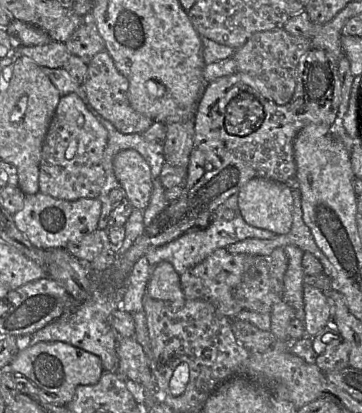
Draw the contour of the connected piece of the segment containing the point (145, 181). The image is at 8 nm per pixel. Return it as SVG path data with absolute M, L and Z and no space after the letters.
M125 149L114 157L113 169L124 189L124 197L135 209L144 211L153 189L153 177L147 161L136 150Z

